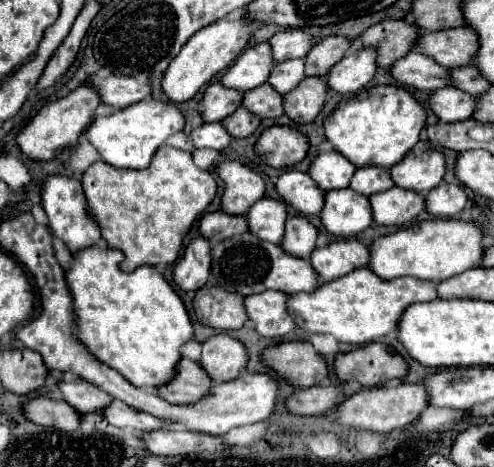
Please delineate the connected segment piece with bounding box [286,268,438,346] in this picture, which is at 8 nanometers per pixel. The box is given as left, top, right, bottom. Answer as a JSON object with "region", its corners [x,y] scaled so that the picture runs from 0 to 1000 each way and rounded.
{"region":[[[725,574],[692,595],[648,608],[628,630],[591,630],[579,651],[607,707],[628,715],[672,715],[684,732],[733,741],[765,732],[781,715],[802,711],[806,685],[826,651],[866,647],[879,638],[887,638],[887,630],[883,608],[874,604],[854,604],[830,591],[769,600],[745,574]]]}

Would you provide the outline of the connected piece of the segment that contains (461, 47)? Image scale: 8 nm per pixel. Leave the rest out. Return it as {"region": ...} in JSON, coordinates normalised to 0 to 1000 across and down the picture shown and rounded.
{"region":[[[907,60],[895,69],[866,69],[846,77],[838,107],[870,120],[899,146],[923,146],[951,137],[964,111],[964,73],[951,60]]]}

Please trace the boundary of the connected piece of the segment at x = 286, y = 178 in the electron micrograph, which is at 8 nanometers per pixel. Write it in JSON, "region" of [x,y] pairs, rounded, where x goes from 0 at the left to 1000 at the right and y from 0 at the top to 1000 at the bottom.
{"region":[[[575,368],[559,385],[559,411],[587,445],[615,463],[648,458],[656,441],[656,411],[648,411],[648,403],[632,390],[619,368]]]}

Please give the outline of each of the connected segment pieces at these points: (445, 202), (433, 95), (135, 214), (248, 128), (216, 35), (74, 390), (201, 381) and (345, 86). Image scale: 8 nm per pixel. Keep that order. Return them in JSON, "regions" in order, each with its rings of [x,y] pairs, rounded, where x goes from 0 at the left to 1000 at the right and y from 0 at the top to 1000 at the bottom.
{"regions":[[[[895,390],[862,415],[862,454],[879,467],[919,467],[943,437],[943,411],[931,394]]],[[[903,184],[903,188],[870,197],[866,227],[883,244],[887,257],[931,261],[931,257],[947,257],[955,248],[964,210],[927,188]]],[[[324,313],[304,355],[291,364],[235,364],[211,347],[190,347],[166,373],[166,403],[178,433],[178,463],[202,484],[215,522],[251,544],[243,578],[267,582],[279,570],[348,565],[360,552],[368,501],[409,463],[417,441],[437,420],[437,381],[429,377],[429,368],[397,360],[385,325],[348,313]]],[[[482,231],[474,244],[449,257],[449,270],[470,287],[470,296],[502,296],[526,266],[526,253],[506,244],[498,231]]],[[[449,39],[425,56],[417,56],[413,64],[401,64],[364,107],[364,116],[344,133],[344,141],[336,146],[332,163],[328,163],[328,197],[336,201],[336,210],[352,223],[368,223],[385,210],[397,206],[397,197],[437,158],[445,158],[453,146],[462,146],[474,124],[498,103],[502,81],[514,69],[514,51],[498,39]]],[[[126,814],[117,818],[117,835],[126,844],[126,857],[138,861],[146,874],[154,874],[158,882],[198,882],[211,869],[219,869],[227,861],[227,852],[206,839],[202,831],[170,818],[170,814]]],[[[368,767],[356,779],[356,801],[348,805],[348,818],[340,818],[340,827],[320,831],[320,844],[344,865],[381,865],[421,844],[425,827],[429,818],[417,805],[417,797],[405,788],[405,779]]],[[[717,107],[704,111],[664,158],[656,176],[668,197],[680,201],[717,201],[737,188],[761,154],[761,111],[757,107]]]]}

